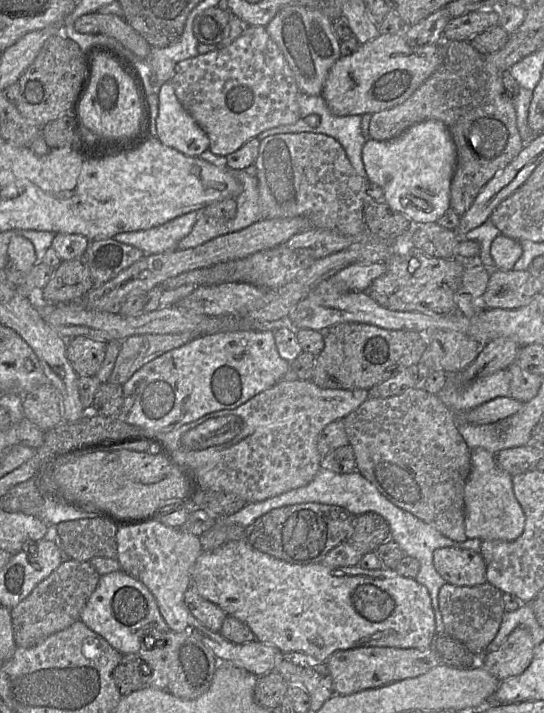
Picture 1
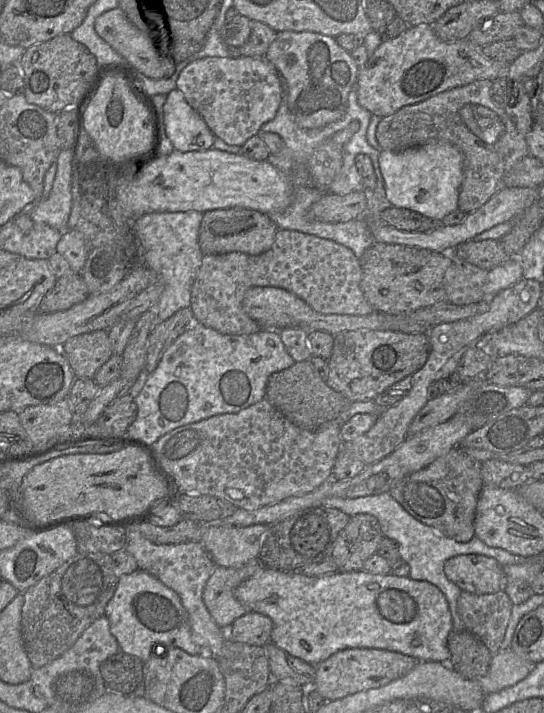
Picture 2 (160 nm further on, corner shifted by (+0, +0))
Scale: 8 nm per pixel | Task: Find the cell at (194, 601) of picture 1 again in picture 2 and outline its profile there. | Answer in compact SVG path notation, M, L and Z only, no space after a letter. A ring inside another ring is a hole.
M251 560L238 567L216 567L204 590L203 601L214 622L227 630L242 615L250 612L234 596L235 589L263 567L258 560Z

